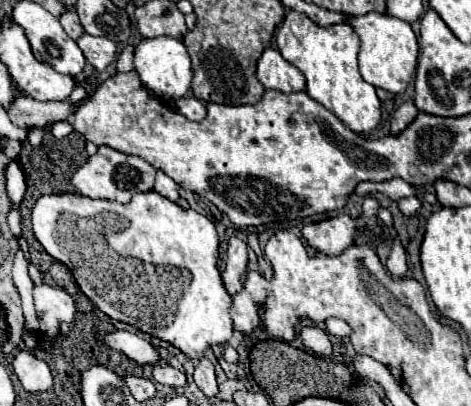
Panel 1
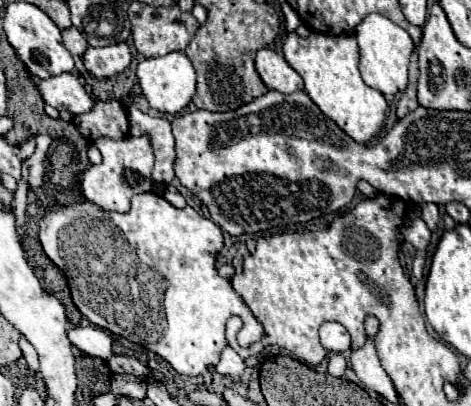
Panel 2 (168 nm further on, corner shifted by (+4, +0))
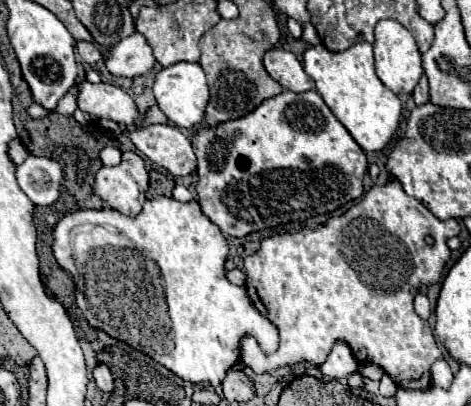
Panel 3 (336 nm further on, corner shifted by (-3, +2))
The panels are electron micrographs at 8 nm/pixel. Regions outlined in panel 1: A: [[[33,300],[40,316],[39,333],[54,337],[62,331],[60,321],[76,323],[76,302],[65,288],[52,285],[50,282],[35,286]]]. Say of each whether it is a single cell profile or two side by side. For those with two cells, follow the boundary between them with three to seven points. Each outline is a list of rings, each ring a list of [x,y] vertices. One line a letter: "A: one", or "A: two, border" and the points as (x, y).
A: one

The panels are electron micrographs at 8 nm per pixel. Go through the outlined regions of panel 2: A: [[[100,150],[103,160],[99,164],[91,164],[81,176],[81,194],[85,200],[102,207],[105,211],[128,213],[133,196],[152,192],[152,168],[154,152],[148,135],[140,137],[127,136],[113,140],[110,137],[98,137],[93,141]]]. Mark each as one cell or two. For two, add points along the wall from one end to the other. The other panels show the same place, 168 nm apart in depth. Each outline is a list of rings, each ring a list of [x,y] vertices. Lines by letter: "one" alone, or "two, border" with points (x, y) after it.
A: one

